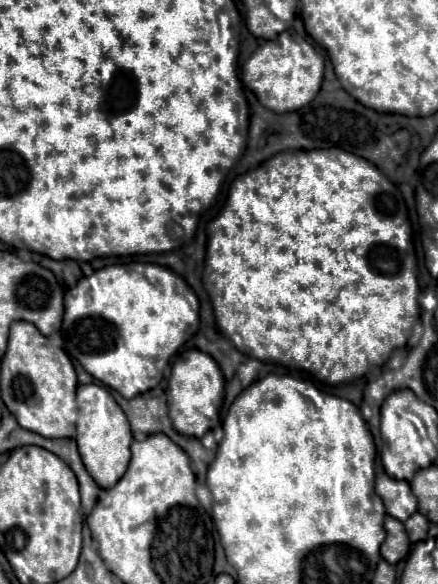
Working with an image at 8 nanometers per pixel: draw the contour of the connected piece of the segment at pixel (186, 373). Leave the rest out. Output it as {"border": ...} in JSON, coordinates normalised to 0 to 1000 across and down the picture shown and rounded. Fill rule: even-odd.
{"border":[[[432,598],[406,608],[393,622],[390,649],[386,649],[386,714],[395,731],[413,745],[463,748],[473,738],[495,731],[502,719],[500,697],[509,687],[509,639],[491,615],[454,598]]]}

